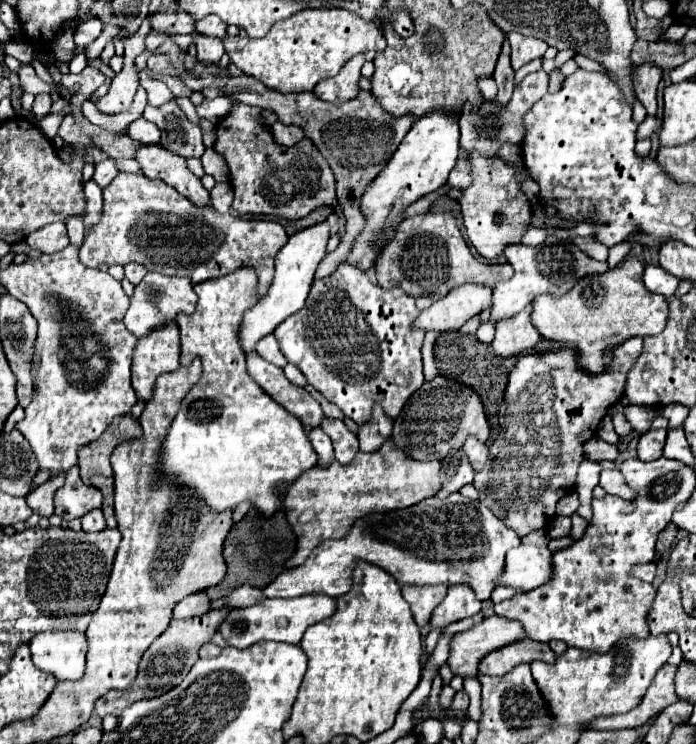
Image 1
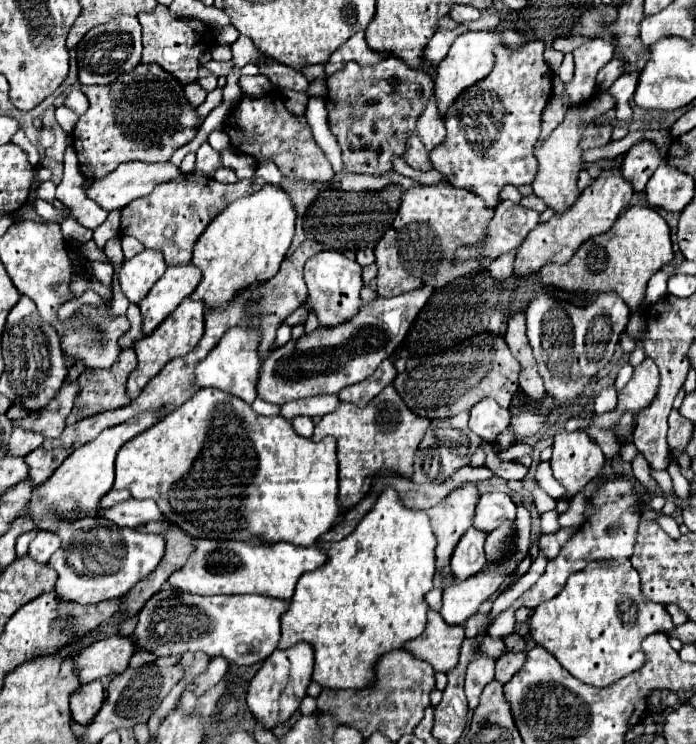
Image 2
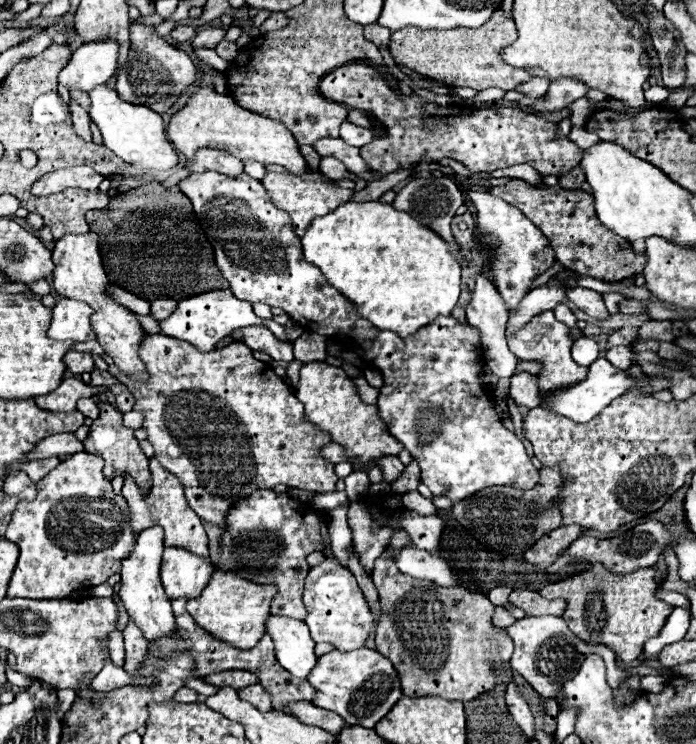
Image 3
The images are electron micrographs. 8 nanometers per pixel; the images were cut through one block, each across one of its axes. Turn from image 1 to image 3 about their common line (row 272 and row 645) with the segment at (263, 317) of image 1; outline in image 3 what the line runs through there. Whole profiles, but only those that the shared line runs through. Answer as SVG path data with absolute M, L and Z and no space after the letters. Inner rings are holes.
M270 616L266 620L266 634L274 640L276 660L280 666L296 678L306 678L318 660L306 624L294 618Z

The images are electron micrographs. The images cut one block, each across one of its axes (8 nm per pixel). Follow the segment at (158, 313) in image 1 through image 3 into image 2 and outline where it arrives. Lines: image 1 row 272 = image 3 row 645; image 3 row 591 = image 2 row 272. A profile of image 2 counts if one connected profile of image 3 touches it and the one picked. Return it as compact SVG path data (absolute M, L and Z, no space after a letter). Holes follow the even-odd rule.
M142 250L140 254L122 264L122 270L118 274L122 292L130 302L138 304L162 278L164 270L166 264L160 250Z

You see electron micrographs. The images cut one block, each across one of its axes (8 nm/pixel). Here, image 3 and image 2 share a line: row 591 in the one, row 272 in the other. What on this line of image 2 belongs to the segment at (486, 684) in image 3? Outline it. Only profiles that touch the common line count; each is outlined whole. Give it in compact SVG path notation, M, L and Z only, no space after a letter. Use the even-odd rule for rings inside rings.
M448 182L436 186L412 186L404 190L398 214L390 230L382 236L376 252L376 288L378 296L396 296L412 288L442 288L458 276L474 272L474 266L450 266L458 246L474 246L482 238L482 226L494 216L486 210L482 198L468 190L454 188Z

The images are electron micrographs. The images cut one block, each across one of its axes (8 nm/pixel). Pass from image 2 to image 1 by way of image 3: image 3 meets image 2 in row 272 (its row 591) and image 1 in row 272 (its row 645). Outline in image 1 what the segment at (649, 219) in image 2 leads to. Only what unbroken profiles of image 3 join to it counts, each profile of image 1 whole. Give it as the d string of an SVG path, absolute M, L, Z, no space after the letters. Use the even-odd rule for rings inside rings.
M628 256L622 264L618 264L616 268L610 268L606 274L588 274L588 278L580 278L576 286L562 296L552 296L552 294L538 296L534 298L532 324L544 338L556 340L562 346L576 348L580 354L582 368L586 368L588 372L602 372L604 370L604 360L602 360L604 350L618 346L626 338L652 336L664 330L664 324L668 318L668 302L662 298L662 294L654 294L646 290L642 282L644 268L646 268L644 262L640 262L636 256Z

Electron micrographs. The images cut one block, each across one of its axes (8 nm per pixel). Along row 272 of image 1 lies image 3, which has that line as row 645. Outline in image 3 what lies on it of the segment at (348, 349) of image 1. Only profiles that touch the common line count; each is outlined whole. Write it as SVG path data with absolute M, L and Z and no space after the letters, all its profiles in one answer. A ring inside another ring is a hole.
M324 560L320 566L310 568L304 588L304 606L308 610L304 622L310 628L312 640L330 642L340 652L364 648L370 632L374 630L374 612L366 604L354 576L332 560Z

